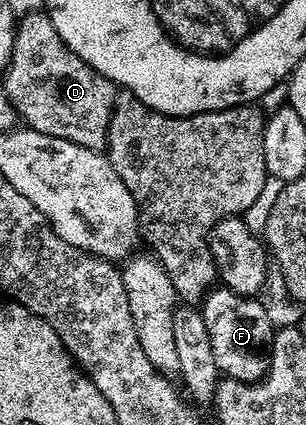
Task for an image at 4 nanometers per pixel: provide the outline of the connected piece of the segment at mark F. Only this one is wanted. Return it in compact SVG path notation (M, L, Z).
M222 285L208 291L201 300L205 329L209 329L209 345L213 345L213 361L217 361L217 369L228 379L257 383L267 373L271 341L277 327L271 324L266 305L259 301L249 295L233 293Z

